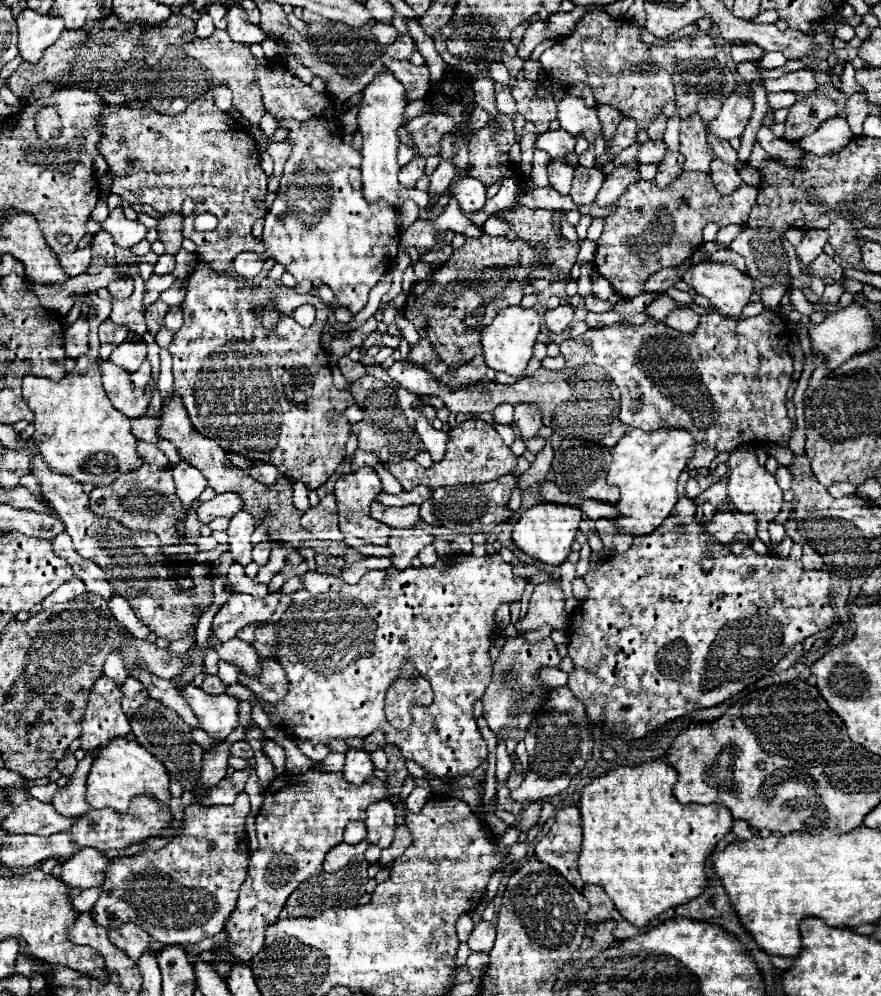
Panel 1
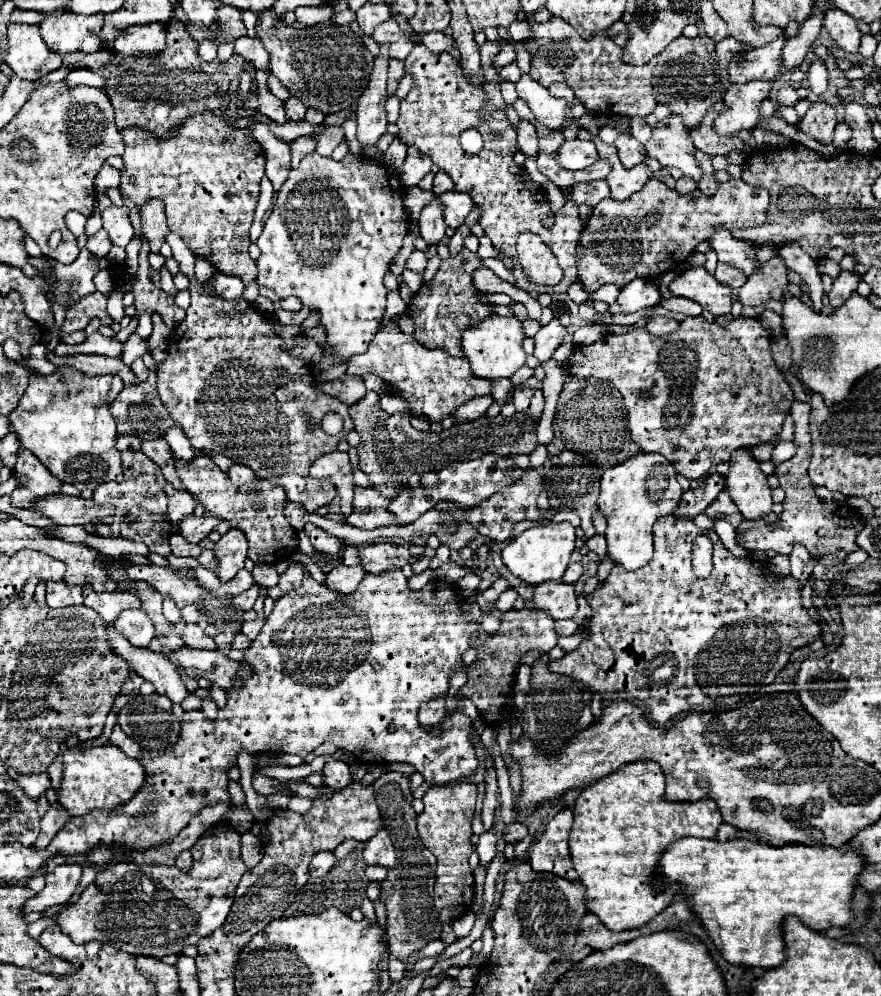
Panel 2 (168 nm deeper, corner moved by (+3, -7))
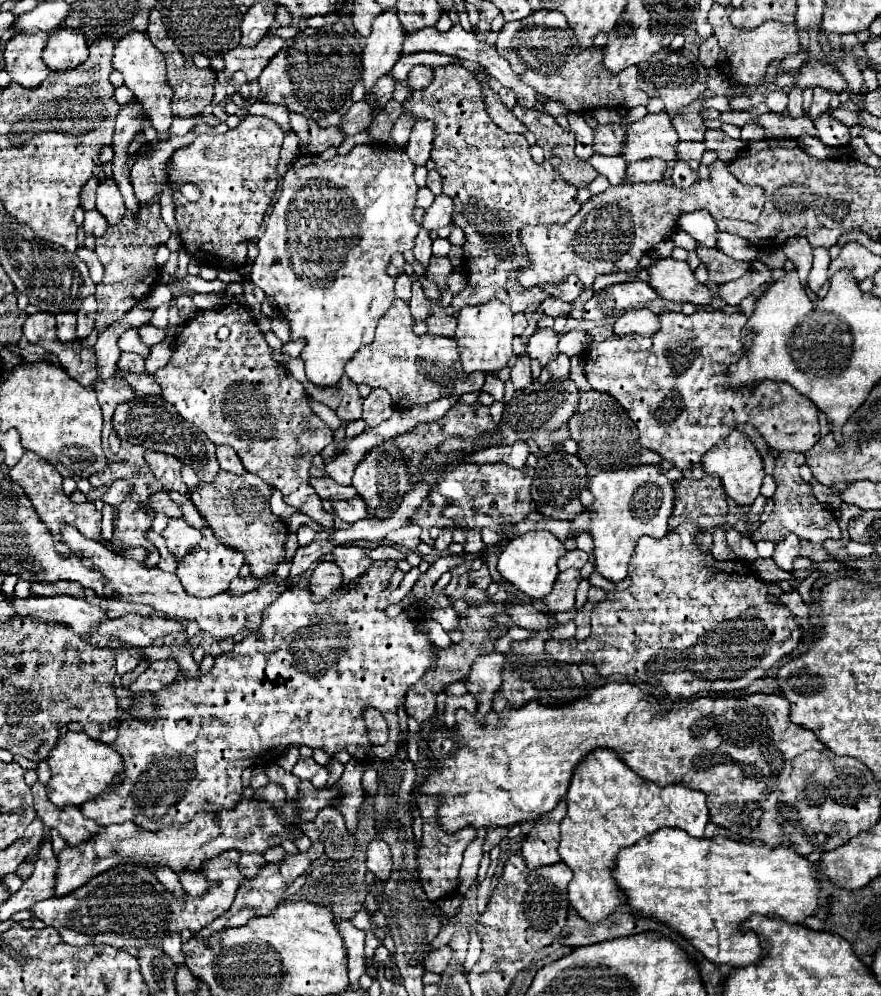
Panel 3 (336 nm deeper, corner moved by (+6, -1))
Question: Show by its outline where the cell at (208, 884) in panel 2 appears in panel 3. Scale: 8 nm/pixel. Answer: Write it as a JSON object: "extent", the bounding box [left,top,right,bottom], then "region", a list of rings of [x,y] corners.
{"extent":[32,849,244,949],"region":[[[230,849],[204,861],[200,871],[208,881],[208,891],[200,897],[192,897],[188,893],[178,897],[158,881],[152,869],[126,863],[92,877],[86,885],[64,897],[38,901],[38,905],[32,905],[32,913],[48,927],[54,927],[70,945],[82,947],[106,943],[126,949],[152,947],[154,941],[162,941],[166,935],[182,933],[184,929],[196,933],[230,909],[236,889],[244,879],[238,869],[238,857],[240,853]]]}

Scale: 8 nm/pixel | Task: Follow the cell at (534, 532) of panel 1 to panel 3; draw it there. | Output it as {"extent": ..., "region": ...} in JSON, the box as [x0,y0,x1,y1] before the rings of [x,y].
{"extent":[498,531,566,599],"region":[[[528,531],[516,539],[510,539],[498,557],[500,575],[514,583],[520,591],[524,591],[532,599],[542,599],[550,593],[556,577],[558,577],[558,559],[566,553],[564,543],[550,531]]]}

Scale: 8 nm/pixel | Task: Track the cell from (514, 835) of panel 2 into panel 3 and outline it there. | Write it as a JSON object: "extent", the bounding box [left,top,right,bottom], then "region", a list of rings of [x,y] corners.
{"extent":[484,827,510,851],"region":[[[492,827],[492,829],[488,829],[486,839],[484,839],[484,851],[490,851],[494,845],[498,845],[508,835],[508,831],[510,831],[510,827]]]}

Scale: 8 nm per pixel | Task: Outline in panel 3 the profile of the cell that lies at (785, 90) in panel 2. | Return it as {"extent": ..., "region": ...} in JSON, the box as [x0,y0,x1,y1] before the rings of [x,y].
{"extent":[766,91,788,109],"region":[[[772,91],[772,93],[766,95],[766,105],[768,105],[768,109],[784,109],[784,107],[786,107],[784,103],[788,103],[786,91]]]}

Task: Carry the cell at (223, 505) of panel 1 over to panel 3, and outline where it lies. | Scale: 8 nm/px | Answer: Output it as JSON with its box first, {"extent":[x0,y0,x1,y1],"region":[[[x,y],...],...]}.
{"extent":[162,517,202,559],"region":[[[176,517],[168,521],[168,527],[164,529],[162,537],[166,539],[168,549],[182,559],[186,553],[190,553],[200,541],[202,541],[202,533],[194,527],[190,527],[184,517]]]}

